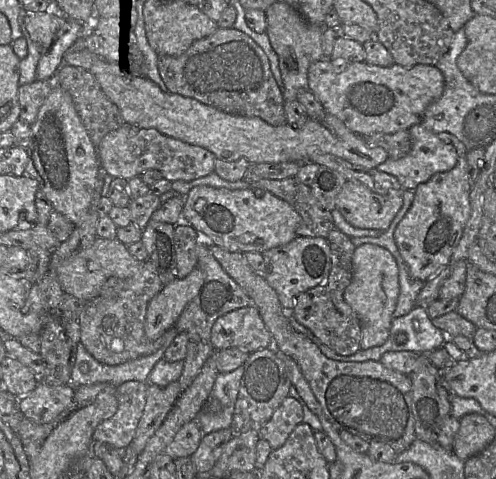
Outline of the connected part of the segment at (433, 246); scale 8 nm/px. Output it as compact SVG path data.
M462 156L453 169L434 174L414 190L412 205L394 231L396 245L413 278L425 282L450 263L451 256L470 217L470 192L472 187L473 185L471 185L469 179L468 162L466 156Z

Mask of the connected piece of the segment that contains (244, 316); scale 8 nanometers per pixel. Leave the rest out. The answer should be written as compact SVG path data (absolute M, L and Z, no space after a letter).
M252 304L219 317L211 329L215 350L238 348L248 353L274 347L273 338Z

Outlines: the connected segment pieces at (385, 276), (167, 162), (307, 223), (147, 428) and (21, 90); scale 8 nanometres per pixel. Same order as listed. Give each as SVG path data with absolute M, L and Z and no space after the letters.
M373 244L355 248L352 257L352 279L344 291L344 300L361 324L360 349L381 346L389 338L393 312L399 297L399 270L392 254Z
M125 122L106 134L97 147L102 172L129 180L146 170L159 170L170 182L192 181L214 171L216 156L209 150L162 134L154 128L138 128Z
M297 177L282 180L262 179L250 184L250 189L266 189L289 203L301 216L296 234L302 237L323 237L335 227L331 212L323 209L309 186Z
M178 381L171 382L164 387L148 383L143 415L130 443L136 453L140 455L144 450L148 440L161 426L181 393Z
M34 80L18 87L19 119L29 125L35 122L38 110L51 92L53 80Z

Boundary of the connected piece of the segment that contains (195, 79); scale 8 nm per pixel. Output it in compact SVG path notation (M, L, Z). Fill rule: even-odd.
M233 27L218 28L215 33L194 41L178 56L160 55L158 67L168 92L194 98L229 114L259 117L273 126L287 123L283 93L271 72L267 55L251 37L240 30Z

